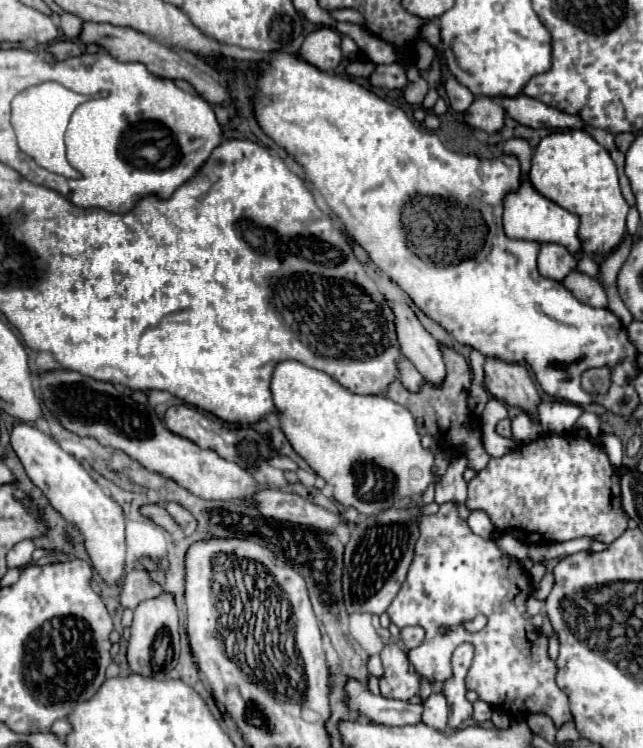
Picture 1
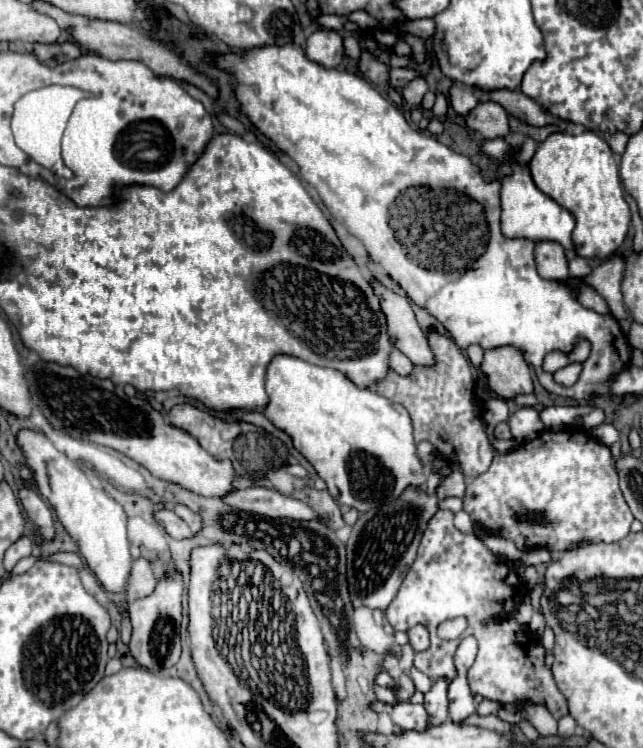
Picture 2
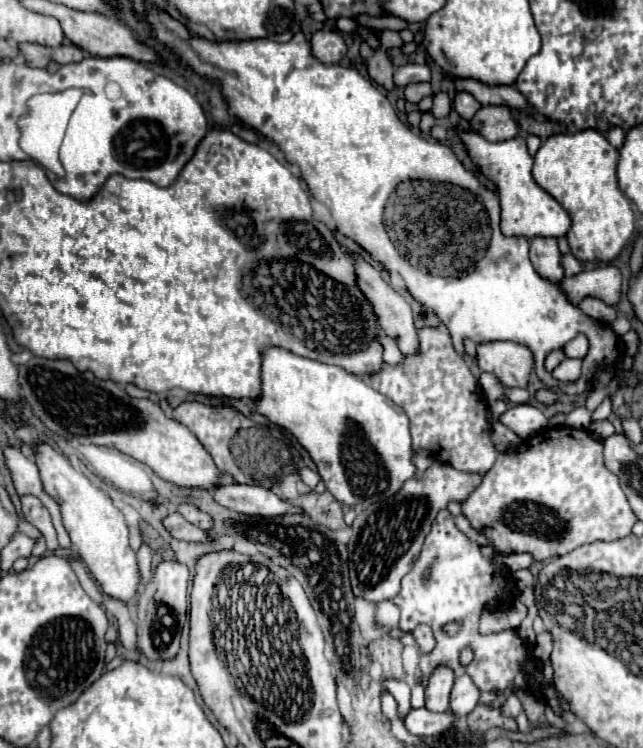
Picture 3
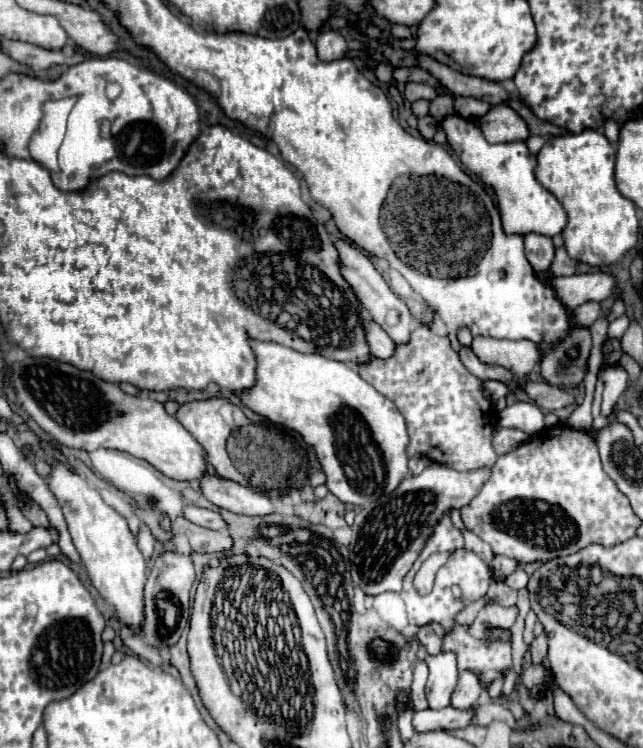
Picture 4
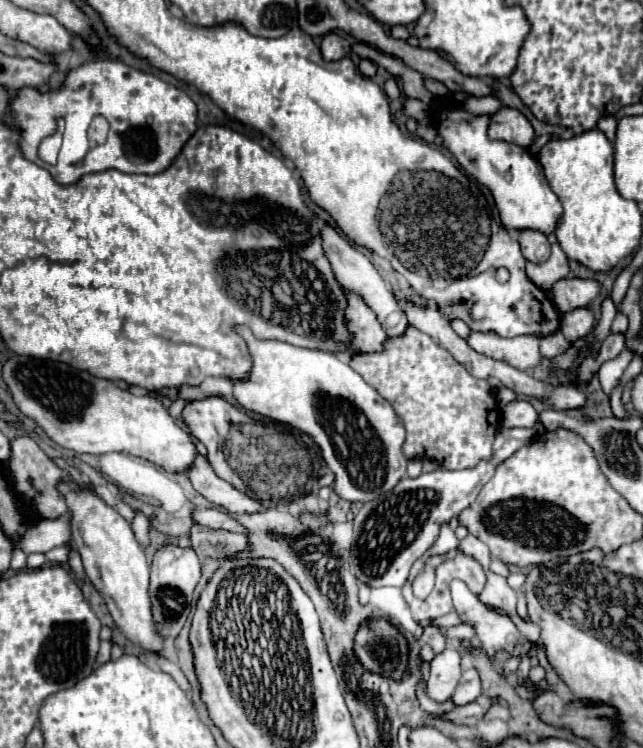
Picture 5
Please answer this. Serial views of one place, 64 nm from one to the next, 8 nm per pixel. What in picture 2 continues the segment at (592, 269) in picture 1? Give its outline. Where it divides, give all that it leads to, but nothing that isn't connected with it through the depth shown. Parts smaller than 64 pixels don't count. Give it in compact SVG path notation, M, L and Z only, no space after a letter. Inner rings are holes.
M578 256L568 262L568 270L570 270L572 278L584 278L584 276L588 276L592 272L588 262L584 258L578 258Z

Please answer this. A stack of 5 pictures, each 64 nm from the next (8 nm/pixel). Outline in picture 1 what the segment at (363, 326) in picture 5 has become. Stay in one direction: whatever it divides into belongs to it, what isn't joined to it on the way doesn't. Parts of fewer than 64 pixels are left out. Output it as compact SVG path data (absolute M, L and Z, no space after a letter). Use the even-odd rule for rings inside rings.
M400 358L400 364L396 364L400 368L400 380L402 384L412 390L412 392L418 392L420 390L420 384L424 382L424 378L420 376L420 372L414 368L414 364L408 360L408 358Z

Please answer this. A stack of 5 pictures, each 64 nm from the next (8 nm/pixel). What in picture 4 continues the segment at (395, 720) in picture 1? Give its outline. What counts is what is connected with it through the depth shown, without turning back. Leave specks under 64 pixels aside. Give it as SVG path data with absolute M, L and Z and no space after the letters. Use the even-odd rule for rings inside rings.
M440 708L440 710L422 710L414 712L412 724L418 732L428 730L452 730L452 728L466 728L472 724L474 708L458 710L458 708Z

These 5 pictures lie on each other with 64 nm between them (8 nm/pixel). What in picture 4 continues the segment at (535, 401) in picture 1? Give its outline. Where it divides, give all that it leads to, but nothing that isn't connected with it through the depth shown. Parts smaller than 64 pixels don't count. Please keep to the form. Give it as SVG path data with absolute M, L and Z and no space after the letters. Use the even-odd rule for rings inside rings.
M474 336L472 352L486 364L498 364L512 370L518 378L526 376L540 362L540 348L532 340L498 340Z

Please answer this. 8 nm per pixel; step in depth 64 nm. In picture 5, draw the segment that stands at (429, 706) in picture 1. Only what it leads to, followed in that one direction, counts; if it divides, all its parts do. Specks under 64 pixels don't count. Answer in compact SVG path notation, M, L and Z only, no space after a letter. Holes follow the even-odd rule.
M448 646L430 664L430 678L426 682L426 694L436 702L448 700L454 688L458 686L460 674L462 674L460 652L454 646Z

